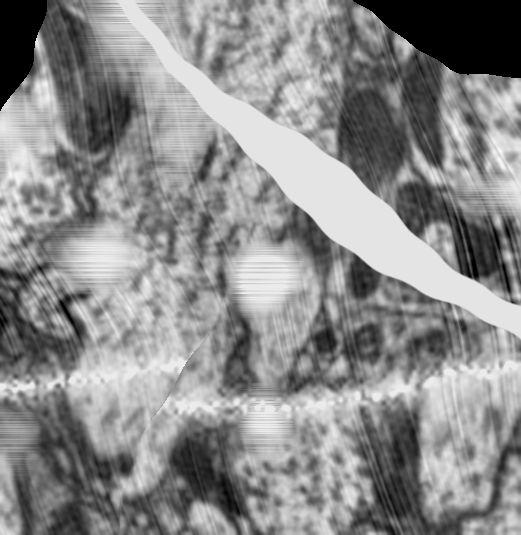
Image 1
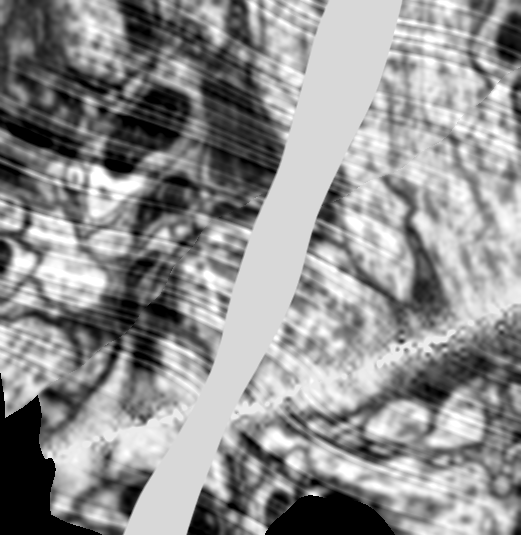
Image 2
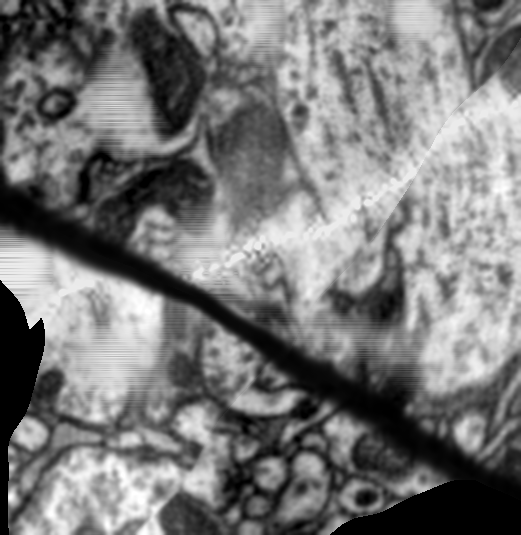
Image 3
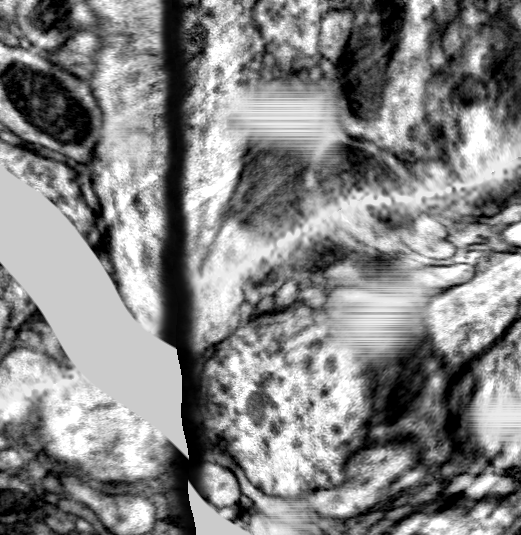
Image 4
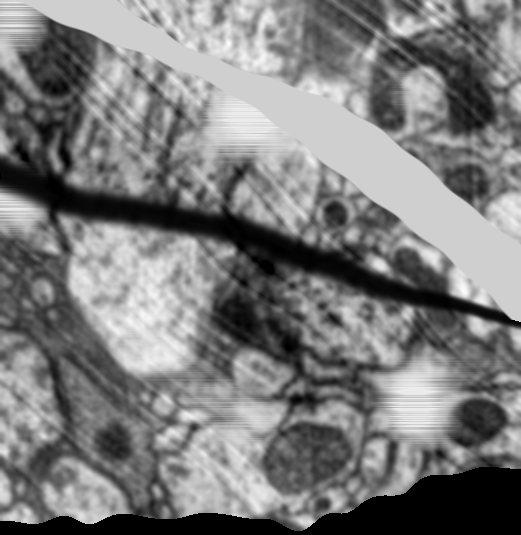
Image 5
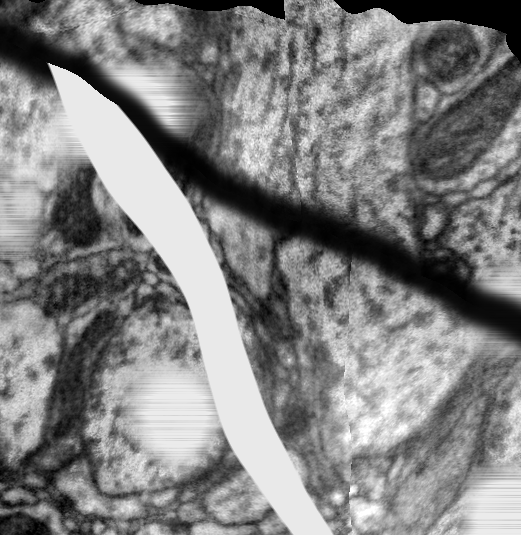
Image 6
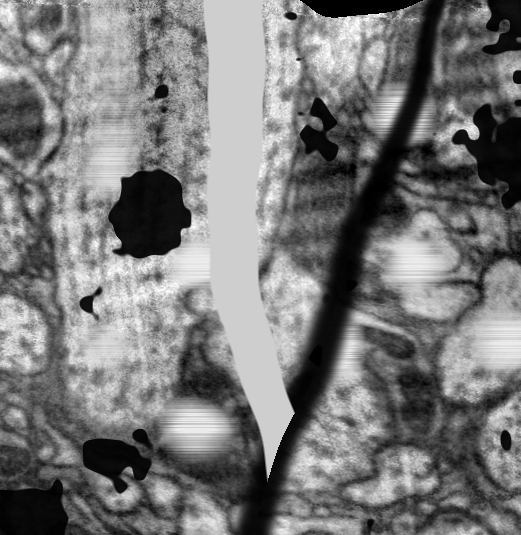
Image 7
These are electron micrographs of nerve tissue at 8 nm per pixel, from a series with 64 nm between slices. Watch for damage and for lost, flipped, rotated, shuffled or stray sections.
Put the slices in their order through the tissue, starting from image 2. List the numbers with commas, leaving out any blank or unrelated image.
2, 7, 4, 3, 1, 5, 6

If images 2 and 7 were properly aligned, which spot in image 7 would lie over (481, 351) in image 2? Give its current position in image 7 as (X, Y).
(158, 449)

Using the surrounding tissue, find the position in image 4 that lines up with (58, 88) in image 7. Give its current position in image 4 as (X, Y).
(83, 76)

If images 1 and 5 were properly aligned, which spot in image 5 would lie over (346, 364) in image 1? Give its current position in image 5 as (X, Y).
(357, 230)

